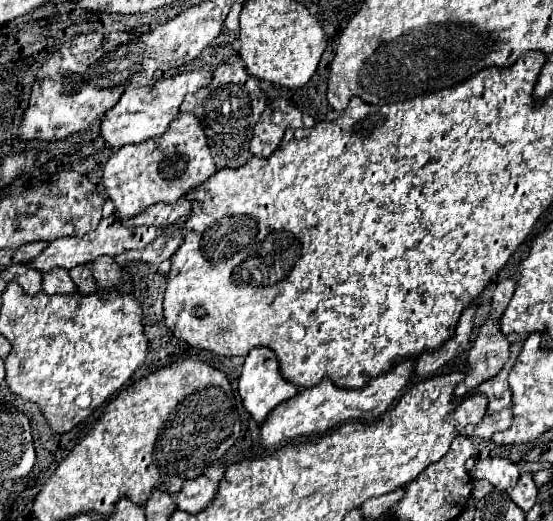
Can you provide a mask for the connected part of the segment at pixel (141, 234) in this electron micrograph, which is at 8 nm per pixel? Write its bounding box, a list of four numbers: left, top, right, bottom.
[27,217,157,273]

